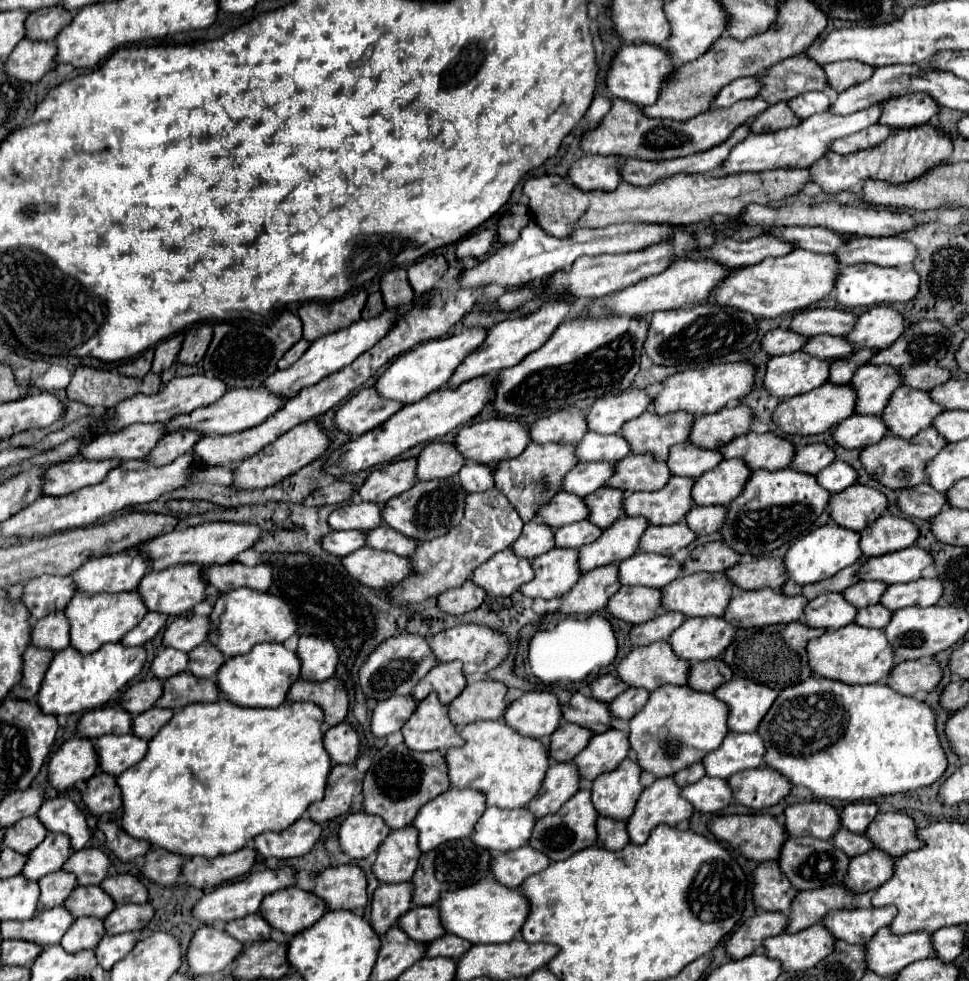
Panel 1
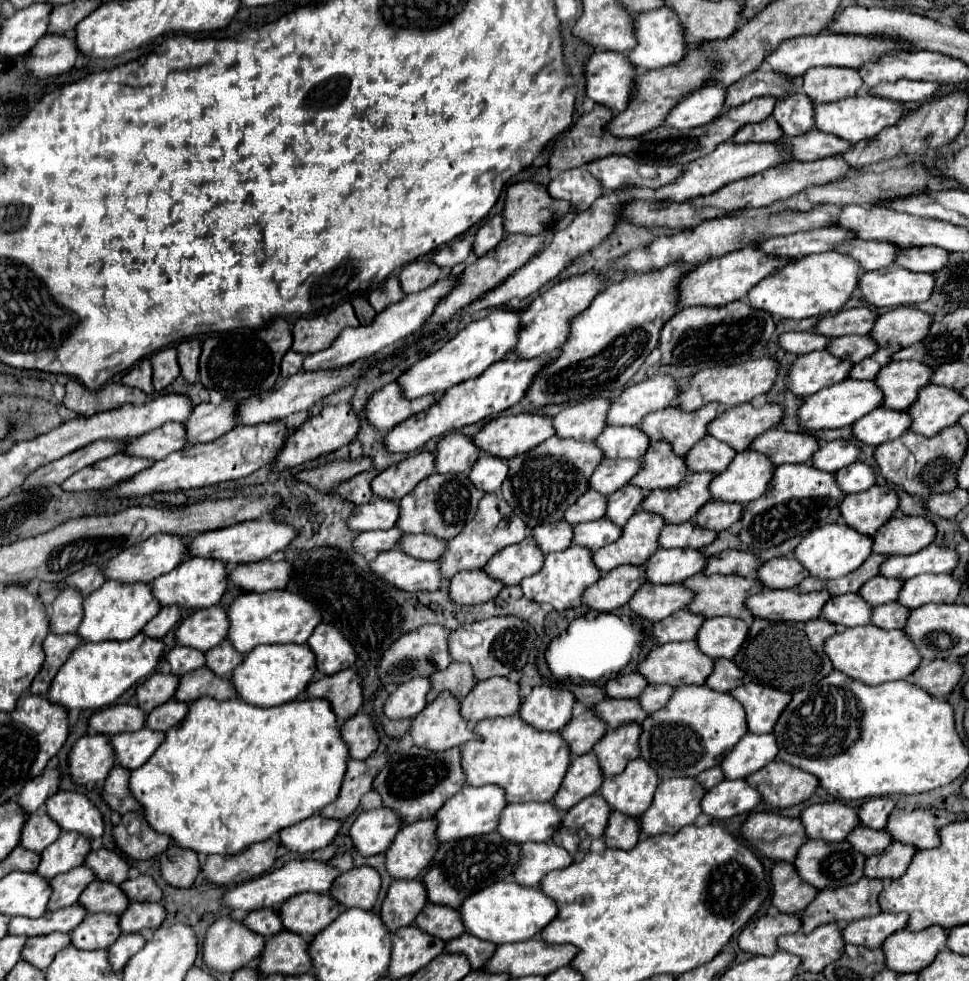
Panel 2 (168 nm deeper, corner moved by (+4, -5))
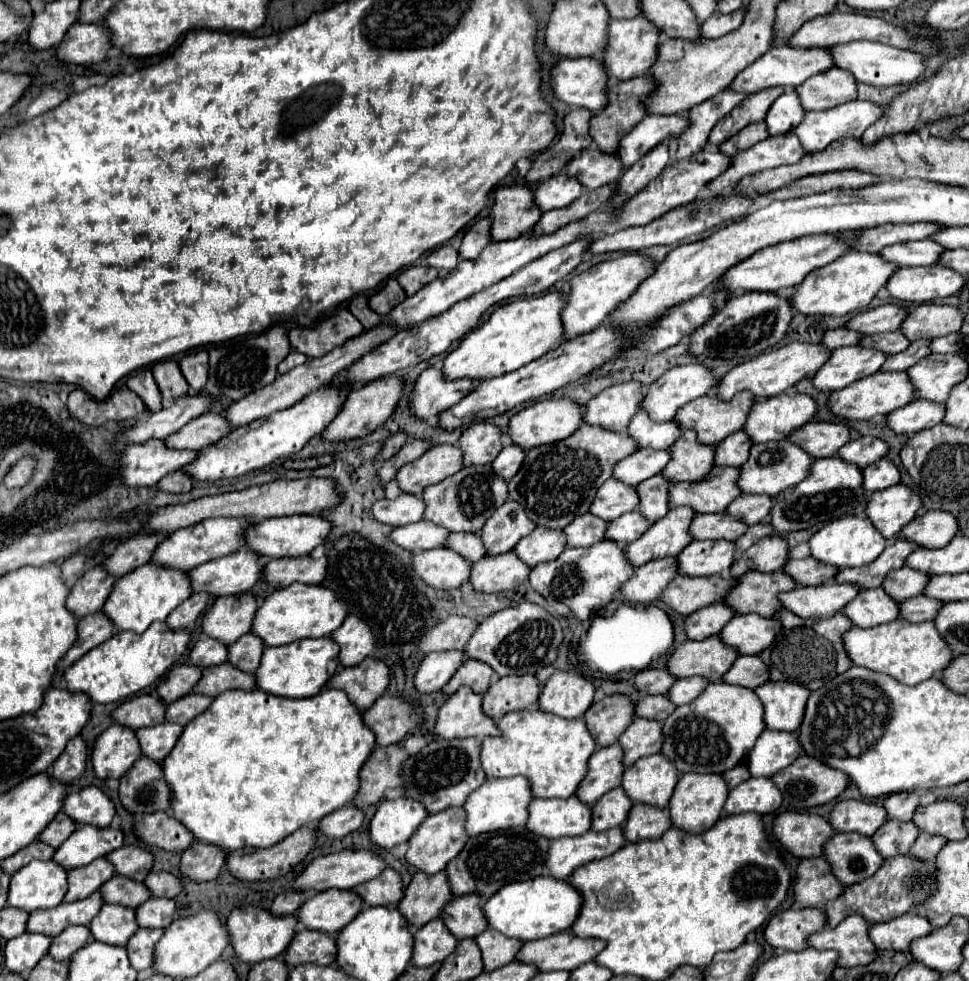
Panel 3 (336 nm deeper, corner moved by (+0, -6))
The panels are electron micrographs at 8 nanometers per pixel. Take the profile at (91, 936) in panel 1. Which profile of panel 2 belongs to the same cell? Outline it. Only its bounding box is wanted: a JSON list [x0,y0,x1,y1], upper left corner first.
[70,913,118,949]

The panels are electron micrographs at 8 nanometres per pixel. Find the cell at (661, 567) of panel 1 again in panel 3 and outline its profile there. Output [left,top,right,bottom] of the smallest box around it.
[678,540,736,576]

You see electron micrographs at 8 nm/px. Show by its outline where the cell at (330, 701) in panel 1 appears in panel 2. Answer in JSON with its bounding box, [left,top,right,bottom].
[306,669,362,723]

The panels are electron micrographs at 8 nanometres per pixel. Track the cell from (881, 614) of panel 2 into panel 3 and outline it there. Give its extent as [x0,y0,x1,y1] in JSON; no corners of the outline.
[902,596,944,622]

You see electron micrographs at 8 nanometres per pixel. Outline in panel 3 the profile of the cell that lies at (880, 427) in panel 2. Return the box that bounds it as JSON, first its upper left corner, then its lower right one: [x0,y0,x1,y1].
[886,400,946,434]

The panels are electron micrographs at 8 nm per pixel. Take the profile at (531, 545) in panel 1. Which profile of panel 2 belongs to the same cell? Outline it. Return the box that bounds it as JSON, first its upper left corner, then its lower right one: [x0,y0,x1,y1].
[532,521,572,555]

